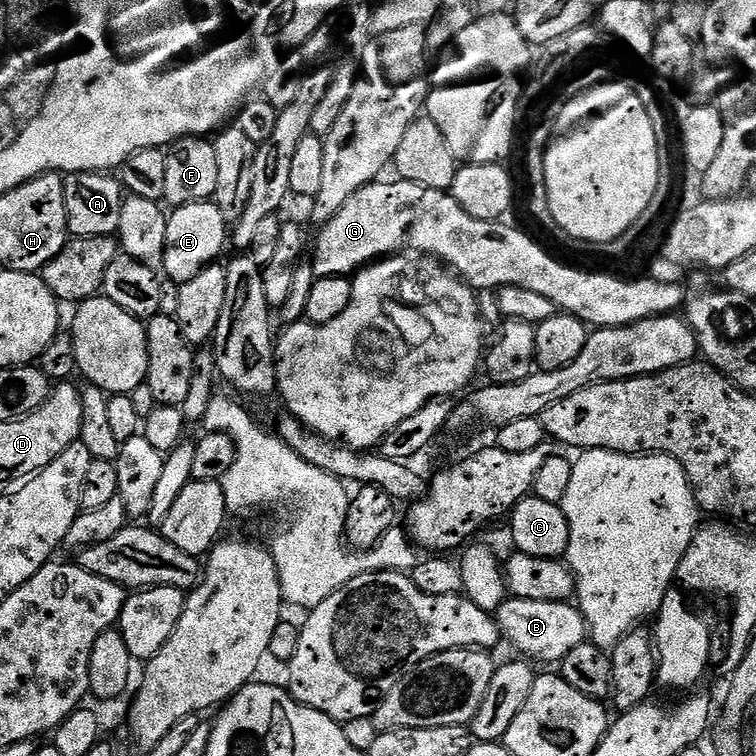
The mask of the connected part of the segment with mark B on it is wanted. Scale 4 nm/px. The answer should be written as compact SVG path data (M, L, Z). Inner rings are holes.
M505 599L494 613L501 637L517 648L521 657L529 661L541 660L544 664L559 665L574 650L574 646L589 639L588 627L575 603L534 602L533 600Z

